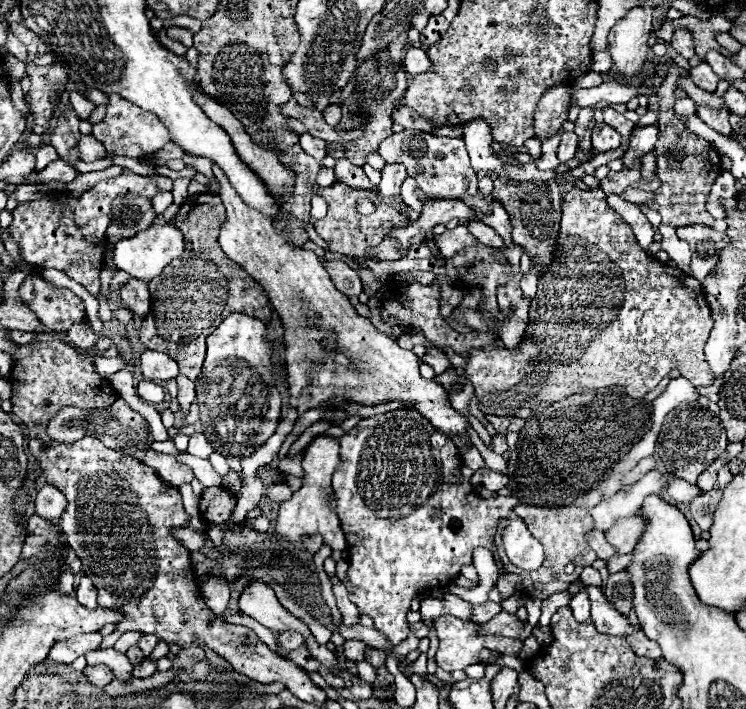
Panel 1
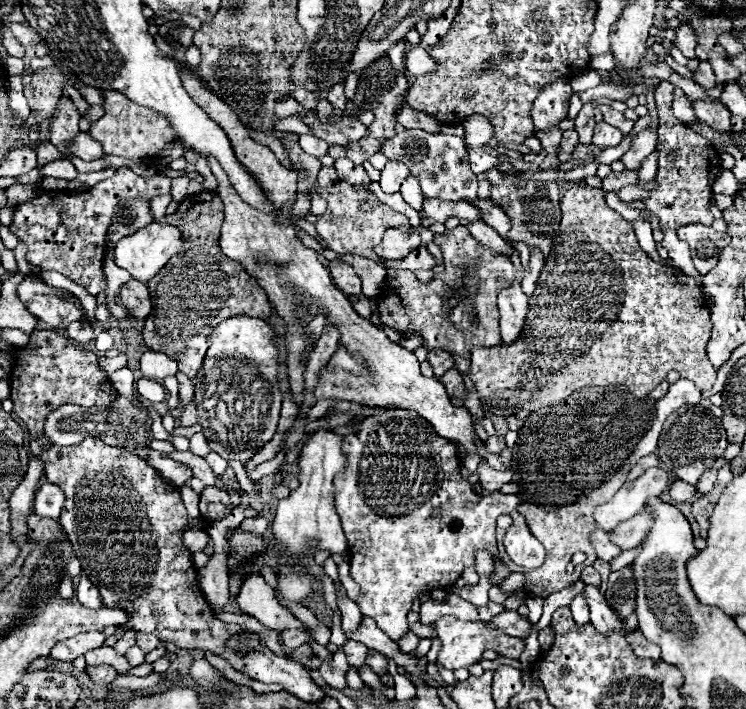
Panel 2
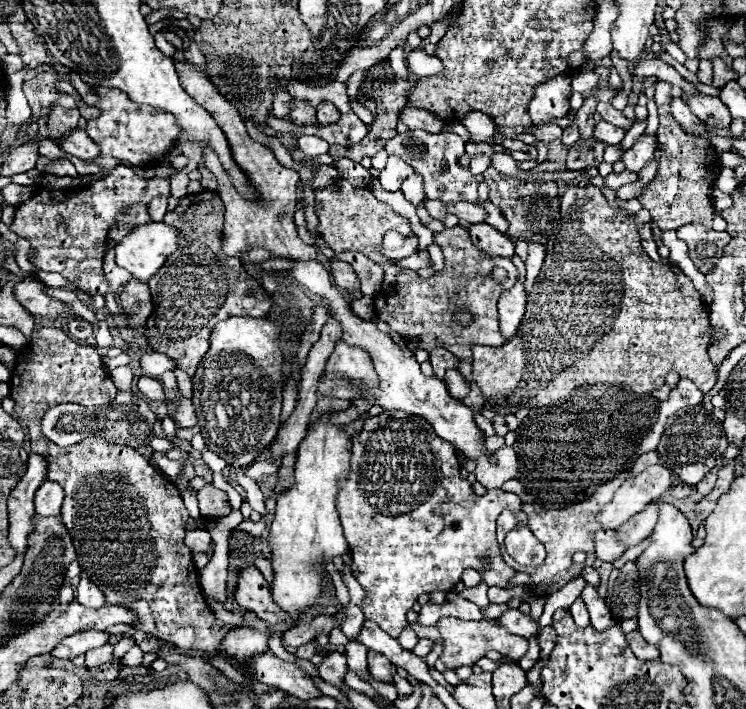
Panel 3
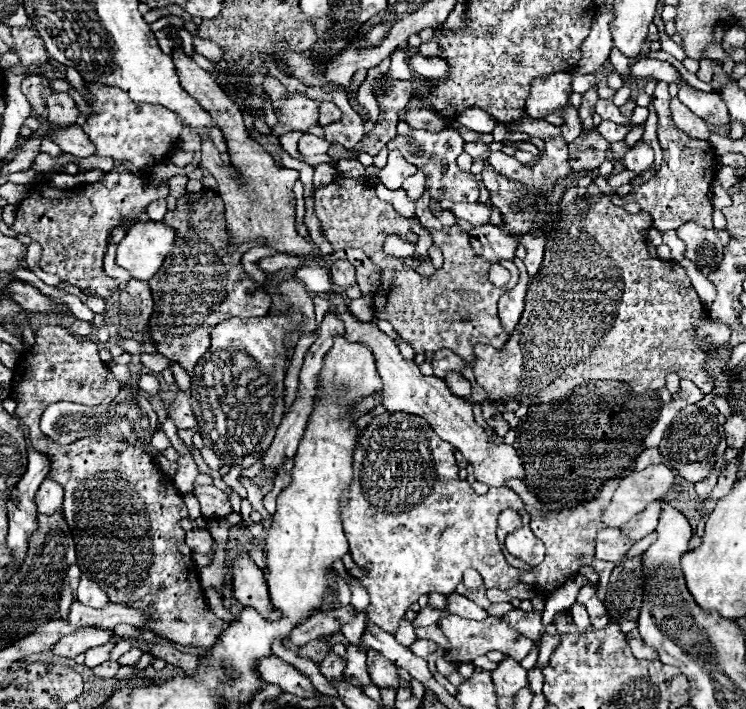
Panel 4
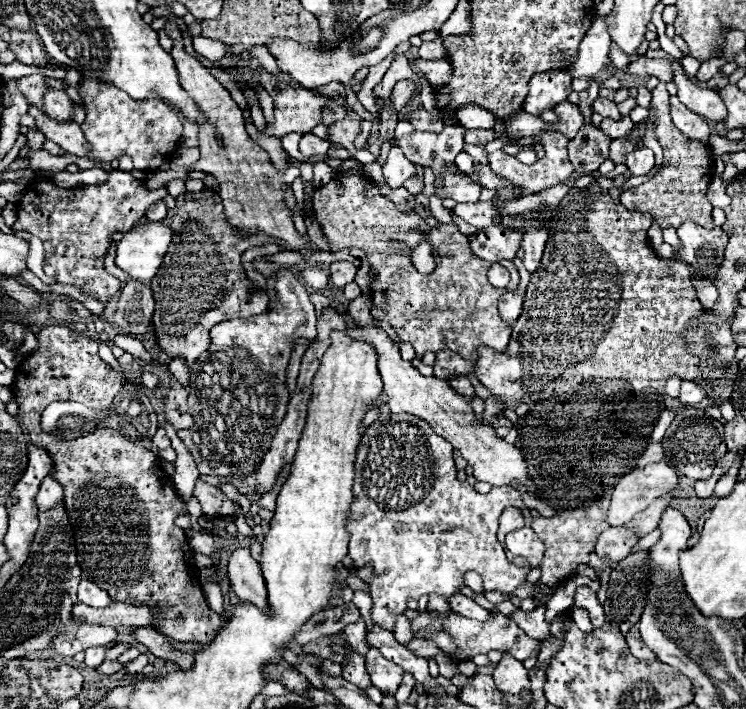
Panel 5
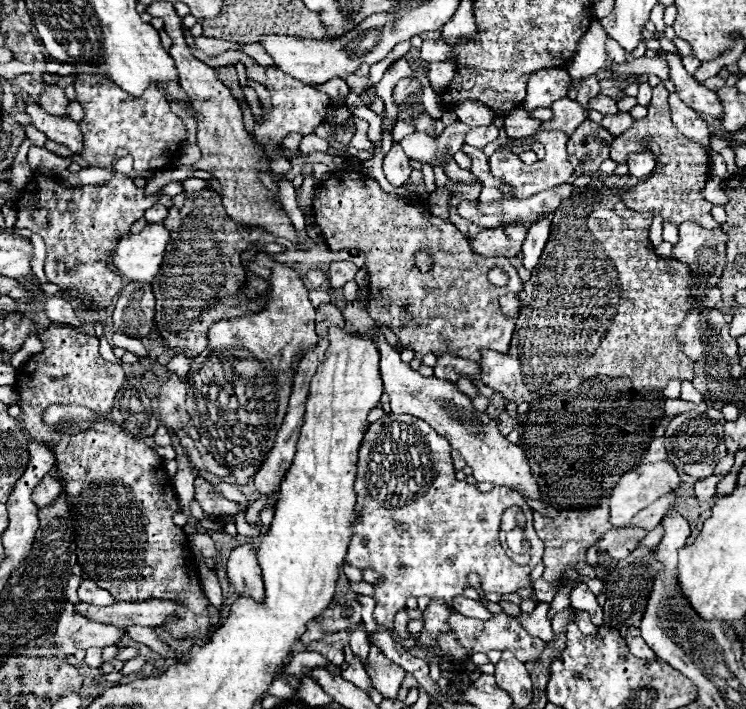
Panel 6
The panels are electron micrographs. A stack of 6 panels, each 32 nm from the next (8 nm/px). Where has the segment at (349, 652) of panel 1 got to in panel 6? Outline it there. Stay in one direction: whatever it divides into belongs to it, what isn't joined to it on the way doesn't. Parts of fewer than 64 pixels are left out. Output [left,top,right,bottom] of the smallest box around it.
[340,658,372,692]

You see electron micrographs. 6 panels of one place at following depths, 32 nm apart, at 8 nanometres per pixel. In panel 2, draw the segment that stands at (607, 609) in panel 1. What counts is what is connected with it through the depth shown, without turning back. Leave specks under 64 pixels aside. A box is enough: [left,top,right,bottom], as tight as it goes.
[584,586,628,634]

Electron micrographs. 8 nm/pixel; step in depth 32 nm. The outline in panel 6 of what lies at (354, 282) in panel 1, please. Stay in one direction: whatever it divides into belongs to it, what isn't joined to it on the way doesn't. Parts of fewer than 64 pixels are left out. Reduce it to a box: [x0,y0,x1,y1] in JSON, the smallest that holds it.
[328,262,356,290]

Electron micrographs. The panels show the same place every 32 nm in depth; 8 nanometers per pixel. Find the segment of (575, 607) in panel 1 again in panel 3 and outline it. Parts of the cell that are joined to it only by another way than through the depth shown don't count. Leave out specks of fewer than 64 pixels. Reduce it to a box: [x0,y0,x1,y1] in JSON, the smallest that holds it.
[570,598,590,628]

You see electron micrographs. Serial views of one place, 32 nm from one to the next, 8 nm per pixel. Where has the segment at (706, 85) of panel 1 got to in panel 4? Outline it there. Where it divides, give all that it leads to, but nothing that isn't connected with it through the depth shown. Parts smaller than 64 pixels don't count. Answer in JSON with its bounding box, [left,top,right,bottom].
[696,60,716,82]

